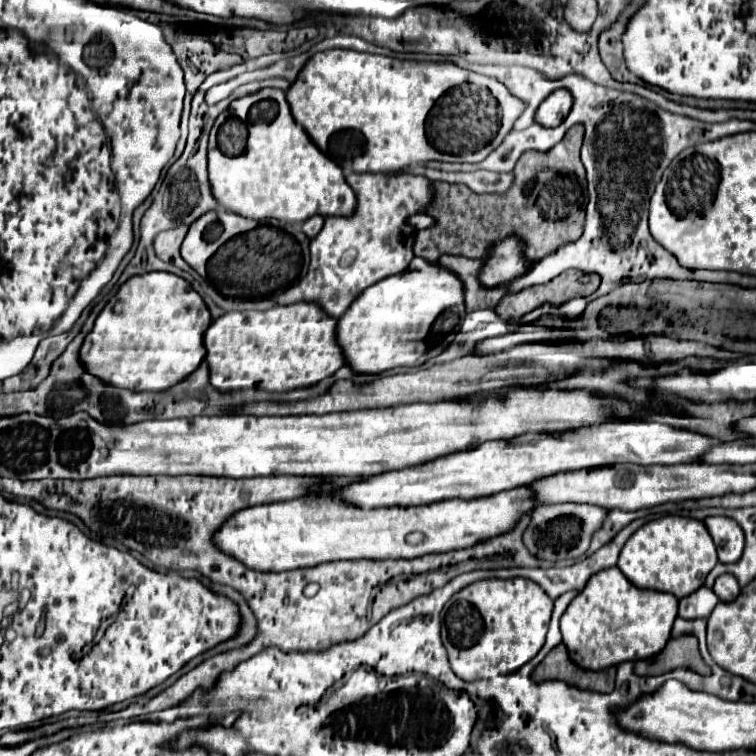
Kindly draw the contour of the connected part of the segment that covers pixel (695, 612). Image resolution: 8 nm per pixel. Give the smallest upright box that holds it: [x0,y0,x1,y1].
[679,586,719,620]

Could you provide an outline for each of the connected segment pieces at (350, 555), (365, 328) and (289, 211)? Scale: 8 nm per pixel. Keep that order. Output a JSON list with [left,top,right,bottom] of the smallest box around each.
[[215,488,537,572],[335,257,463,374],[209,88,355,222]]

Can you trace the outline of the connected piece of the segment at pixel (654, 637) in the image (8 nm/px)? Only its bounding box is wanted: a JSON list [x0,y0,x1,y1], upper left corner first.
[561,568,677,670]

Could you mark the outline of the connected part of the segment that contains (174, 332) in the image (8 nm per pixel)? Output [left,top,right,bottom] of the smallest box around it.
[79,272,211,392]

